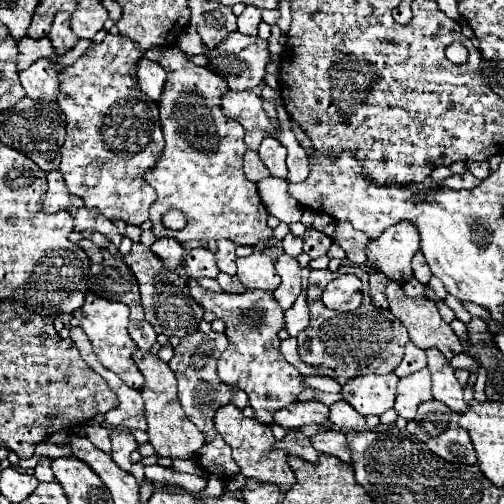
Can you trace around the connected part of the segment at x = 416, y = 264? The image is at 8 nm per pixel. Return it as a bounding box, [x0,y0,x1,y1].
[413,253,431,285]

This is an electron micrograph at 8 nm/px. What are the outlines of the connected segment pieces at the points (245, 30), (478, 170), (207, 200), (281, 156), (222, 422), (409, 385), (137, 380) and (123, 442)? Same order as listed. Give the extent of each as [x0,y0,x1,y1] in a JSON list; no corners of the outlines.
[[237,7,261,35],[467,160,491,179],[145,47,271,245],[257,137,287,179],[213,405,295,487],[395,369,431,421],[73,293,145,389],[111,433,137,473]]

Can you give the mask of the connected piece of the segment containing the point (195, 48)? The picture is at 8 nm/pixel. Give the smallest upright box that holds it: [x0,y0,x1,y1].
[177,27,203,55]

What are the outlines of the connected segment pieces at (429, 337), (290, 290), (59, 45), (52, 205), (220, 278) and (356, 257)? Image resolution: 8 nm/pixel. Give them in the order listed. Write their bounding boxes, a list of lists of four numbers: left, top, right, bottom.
[[387,283,463,361],[273,253,301,311],[49,11,79,55],[43,171,81,213],[217,273,245,293],[335,223,369,267]]

